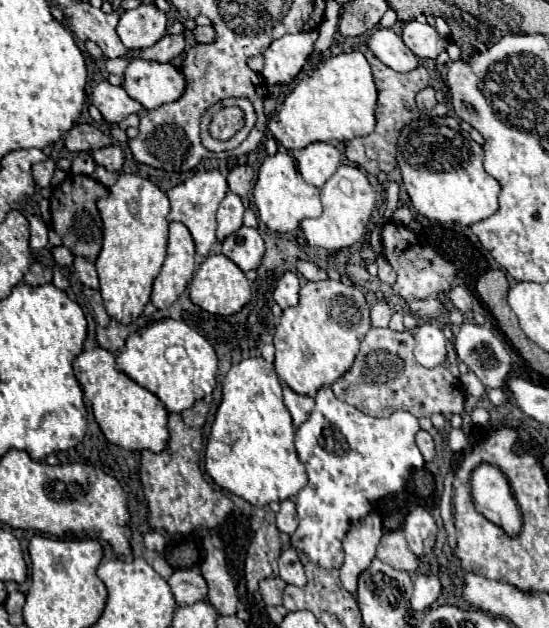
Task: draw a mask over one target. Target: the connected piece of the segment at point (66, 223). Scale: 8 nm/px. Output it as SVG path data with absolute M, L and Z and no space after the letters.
M68 174L62 186L52 190L50 212L52 212L54 230L62 238L62 244L70 248L74 256L84 256L90 262L98 258L98 252L102 248L102 218L96 208L96 202L106 198L108 194L110 192L106 186L84 174Z

